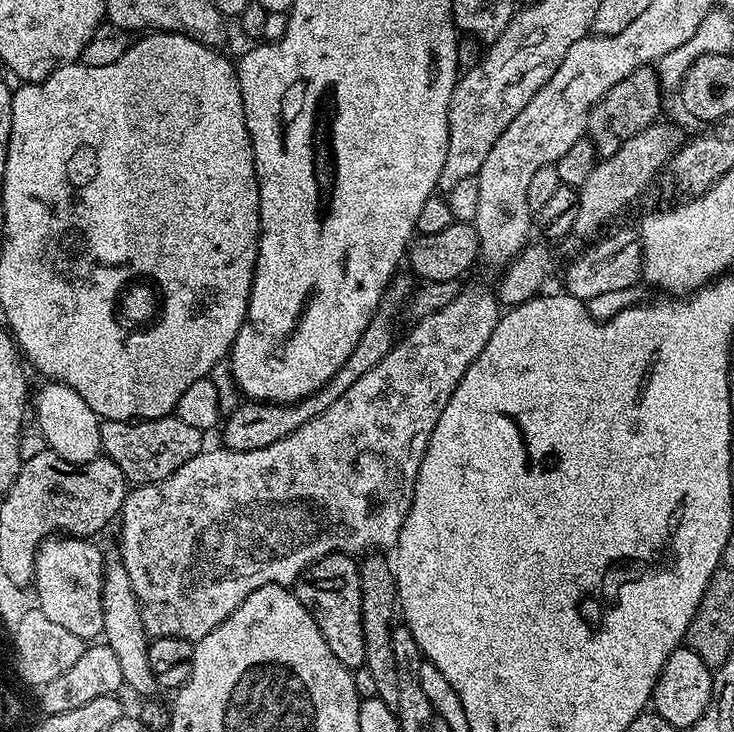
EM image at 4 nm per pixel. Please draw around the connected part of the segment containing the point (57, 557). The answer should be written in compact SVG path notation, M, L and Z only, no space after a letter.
M57 534L42 541L36 550L34 566L35 603L58 626L78 634L86 642L95 641L104 635L104 611L100 605L102 565L106 556L88 538Z

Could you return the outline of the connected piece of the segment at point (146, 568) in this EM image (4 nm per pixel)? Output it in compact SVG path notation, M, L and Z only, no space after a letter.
M465 287L449 304L426 317L417 319L412 333L405 340L403 337L396 347L390 350L390 354L386 354L386 358L382 358L382 362L374 366L374 370L366 370L366 374L362 374L362 378L358 378L358 382L354 382L354 386L350 386L350 390L346 390L346 394L342 394L342 398L338 398L334 406L322 410L322 414L310 418L310 422L298 426L298 430L286 434L286 438L249 452L233 452L231 448L223 446L217 446L213 452L201 450L197 456L190 458L190 462L178 466L174 474L153 484L133 487L128 497L124 499L124 509L118 517L118 525L120 524L118 559L126 566L126 574L130 574L130 586L134 586L134 594L140 604L144 631L149 637L173 636L195 642L218 627L240 603L250 598L250 594L254 594L254 590L258 590L258 586L295 585L300 575L313 562L329 556L332 552L364 554L369 550L395 549L402 526L406 522L406 514L410 514L418 470L422 466L422 458L426 454L430 434L442 410L446 410L446 402L450 402L450 394L454 394L458 382L462 382L462 374L466 374L470 362L474 362L474 358L482 354L482 346L490 342L490 334L494 334L494 326L498 326L501 315L502 305L495 291L488 289L487 292L484 288Z

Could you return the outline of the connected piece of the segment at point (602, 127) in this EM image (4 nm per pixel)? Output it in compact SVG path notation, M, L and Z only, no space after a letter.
M645 66L634 70L622 82L610 86L603 98L588 112L588 126L586 129L587 139L596 147L597 157L603 158L615 154L626 138L634 138L642 130L657 123L660 116L660 77L657 69Z

